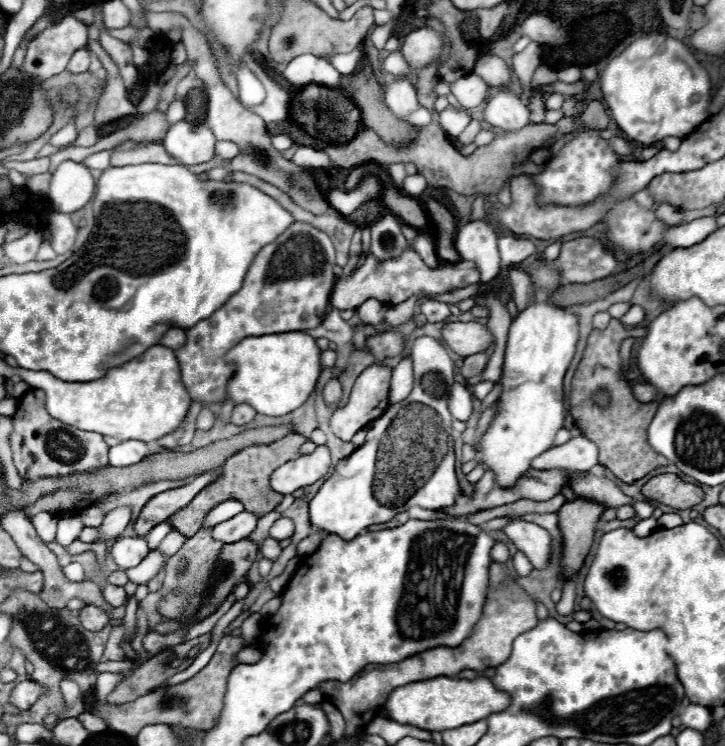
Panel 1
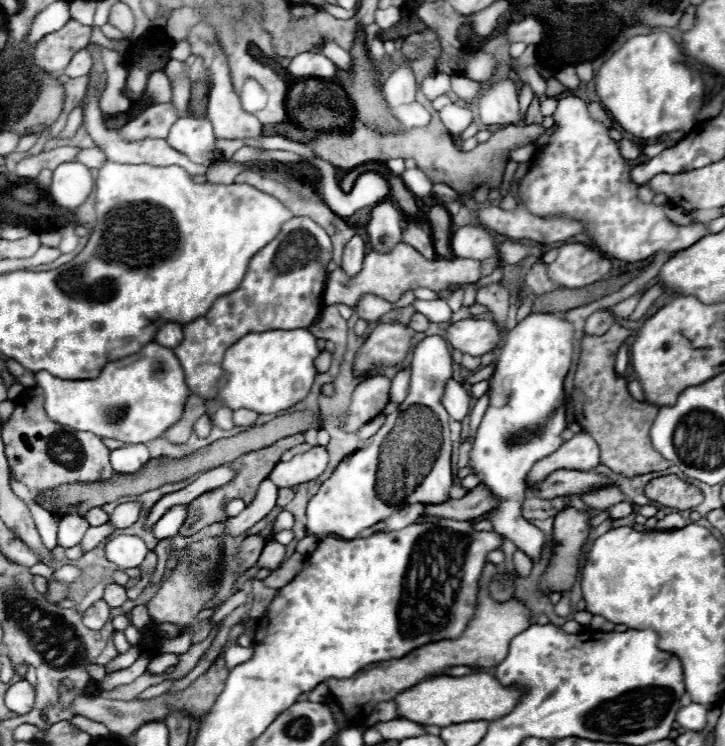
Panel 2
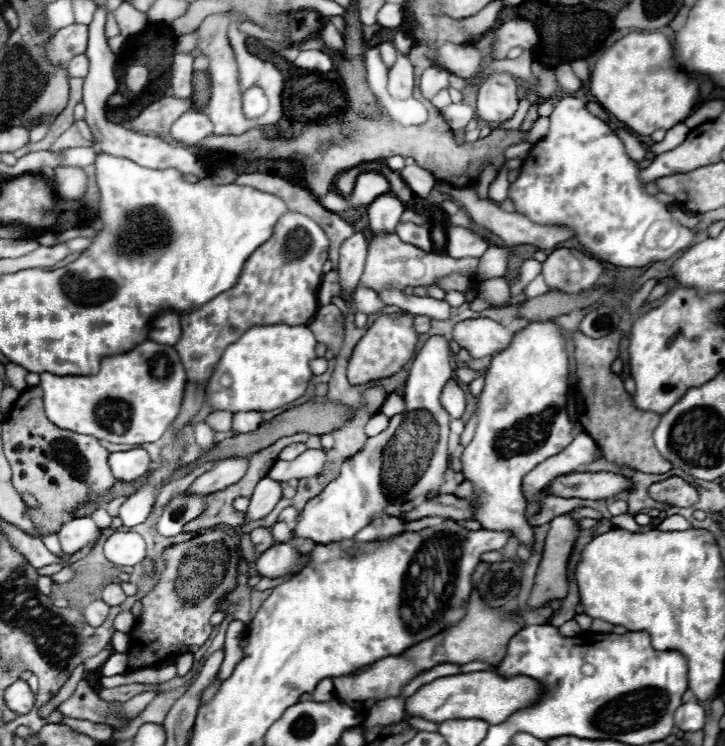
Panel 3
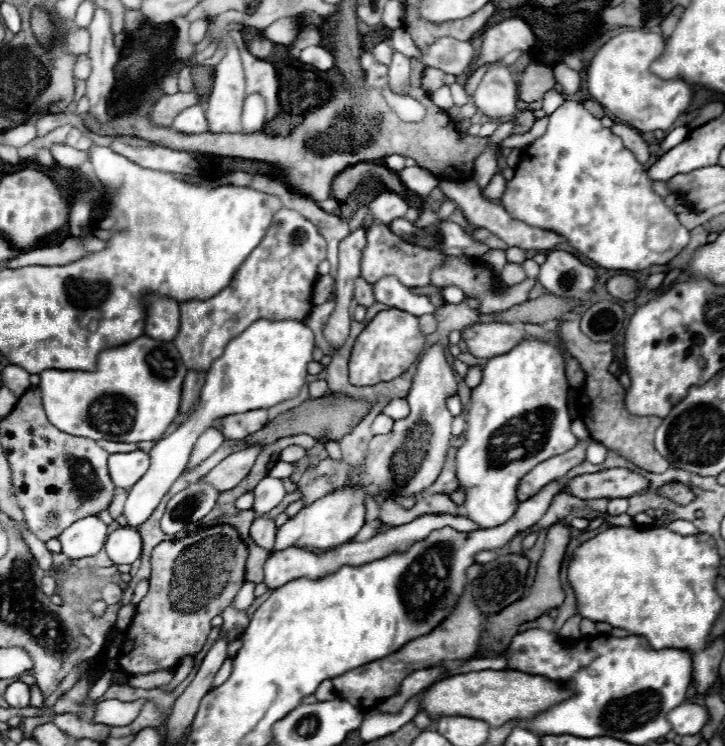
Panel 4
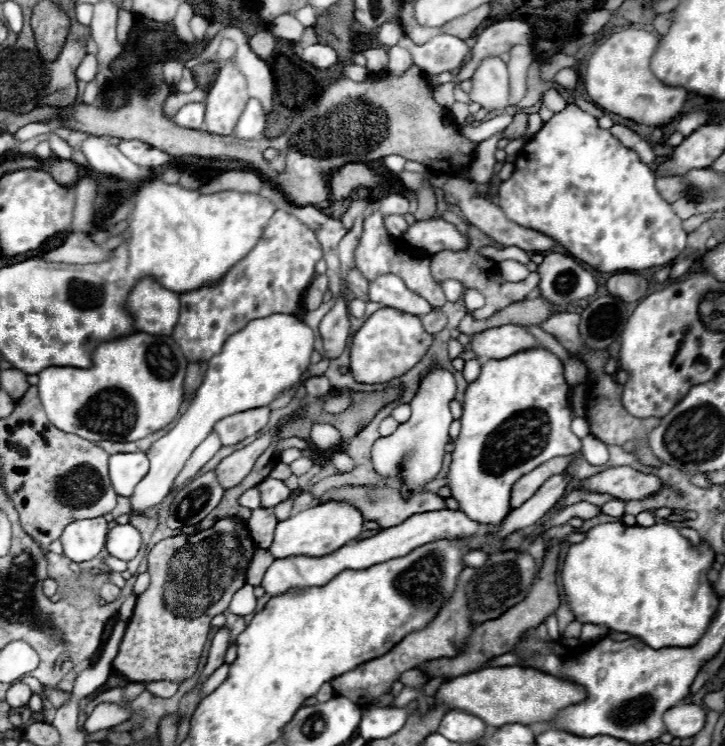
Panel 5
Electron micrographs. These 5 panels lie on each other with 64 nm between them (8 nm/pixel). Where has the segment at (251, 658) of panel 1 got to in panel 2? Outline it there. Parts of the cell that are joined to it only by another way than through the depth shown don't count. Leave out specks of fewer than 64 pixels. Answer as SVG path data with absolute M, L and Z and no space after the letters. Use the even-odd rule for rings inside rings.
M230 628L230 632L228 632L228 644L230 646L228 646L226 654L224 654L228 670L232 670L234 666L238 666L238 664L242 664L242 662L246 662L246 660L252 658L252 648L242 648L238 644L238 636L240 636L240 632Z

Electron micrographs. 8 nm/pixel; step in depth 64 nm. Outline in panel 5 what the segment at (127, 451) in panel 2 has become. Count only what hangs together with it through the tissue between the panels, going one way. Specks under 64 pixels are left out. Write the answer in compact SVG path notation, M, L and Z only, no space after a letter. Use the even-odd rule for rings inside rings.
M122 452L112 454L108 466L110 466L110 482L116 494L130 498L132 482L140 482L144 478L144 472L148 472L148 458L144 452ZM128 462L132 462L134 466L128 468Z

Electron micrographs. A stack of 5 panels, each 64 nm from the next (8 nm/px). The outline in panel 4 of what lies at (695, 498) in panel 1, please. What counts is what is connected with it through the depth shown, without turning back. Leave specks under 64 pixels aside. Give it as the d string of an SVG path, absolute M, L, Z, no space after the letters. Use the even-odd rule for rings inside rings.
M666 484L666 486L662 486L662 488L658 490L658 494L668 496L670 500L674 500L674 502L680 504L680 506L686 506L686 504L690 504L690 502L694 500L692 490L690 490L688 486L684 486L684 484Z

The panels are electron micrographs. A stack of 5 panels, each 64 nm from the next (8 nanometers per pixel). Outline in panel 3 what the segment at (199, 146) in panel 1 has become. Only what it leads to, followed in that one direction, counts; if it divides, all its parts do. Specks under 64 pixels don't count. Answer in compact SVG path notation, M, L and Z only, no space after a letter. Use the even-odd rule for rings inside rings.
M190 108L170 128L170 138L182 144L194 144L212 134L212 122L200 110Z

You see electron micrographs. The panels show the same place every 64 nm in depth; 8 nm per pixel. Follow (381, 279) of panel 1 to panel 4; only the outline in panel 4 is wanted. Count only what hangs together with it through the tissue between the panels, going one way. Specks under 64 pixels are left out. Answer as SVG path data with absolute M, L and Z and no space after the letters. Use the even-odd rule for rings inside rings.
M372 220L372 224L366 230L366 248L362 252L360 262L360 276L368 284L376 284L382 276L396 276L404 286L408 288L424 288L430 284L430 274L436 264L442 262L442 252L438 250L424 250L418 246L412 246L404 242L400 236L392 234L388 226ZM330 274L320 276L316 280L316 286L312 288L312 306L320 306L320 304L328 302L332 292L334 292L334 278Z

